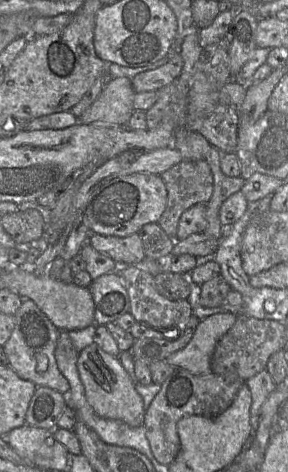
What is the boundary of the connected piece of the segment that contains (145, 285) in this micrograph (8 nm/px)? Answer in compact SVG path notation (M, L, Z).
M139 265L120 266L119 272L130 300L129 313L138 323L145 322L155 328L167 328L182 324L193 315L188 299L171 300L163 296L156 287L154 275Z

